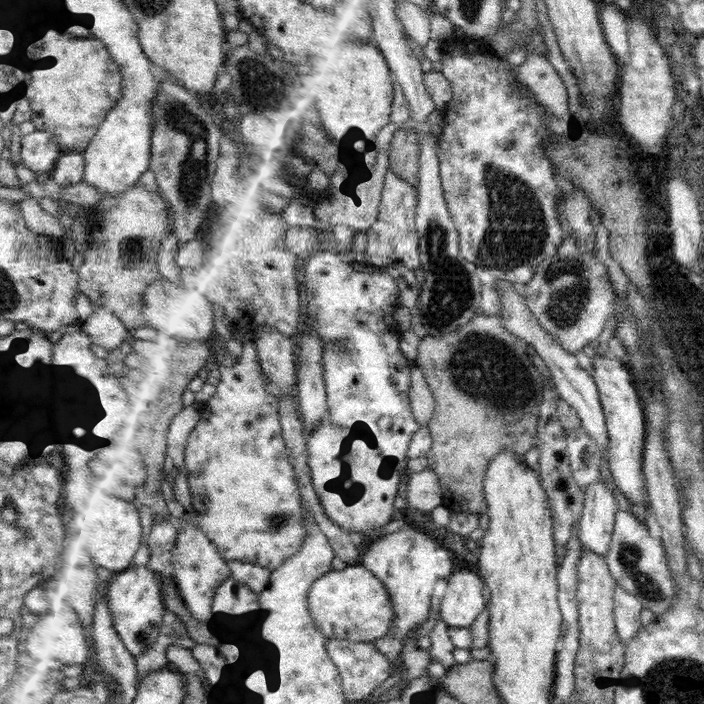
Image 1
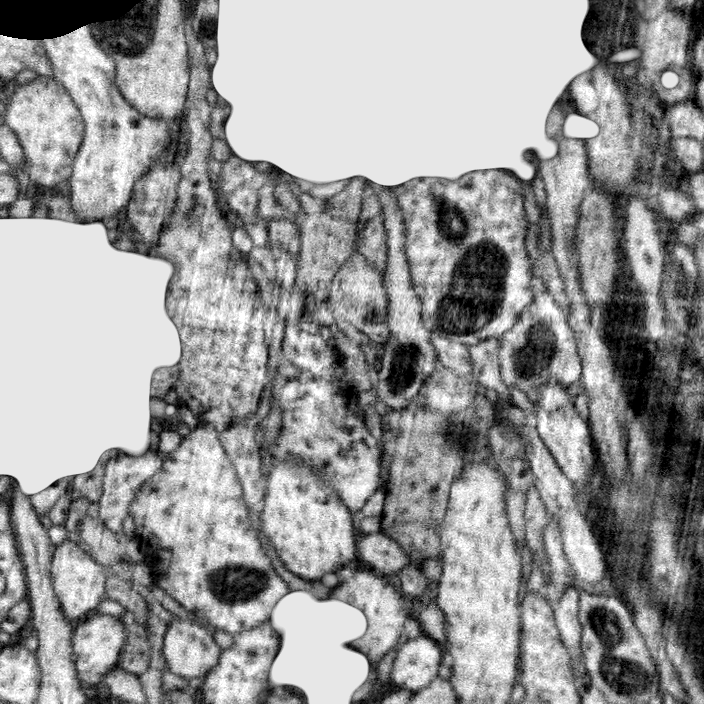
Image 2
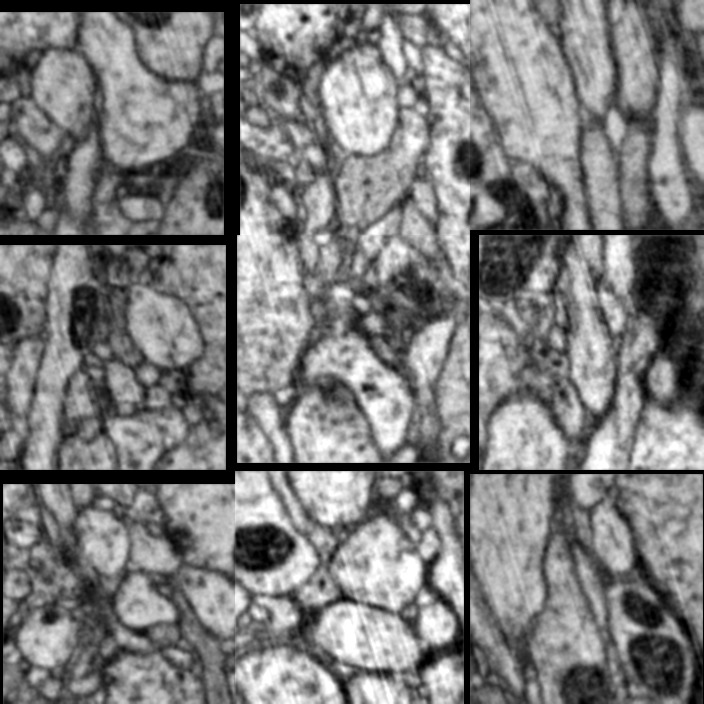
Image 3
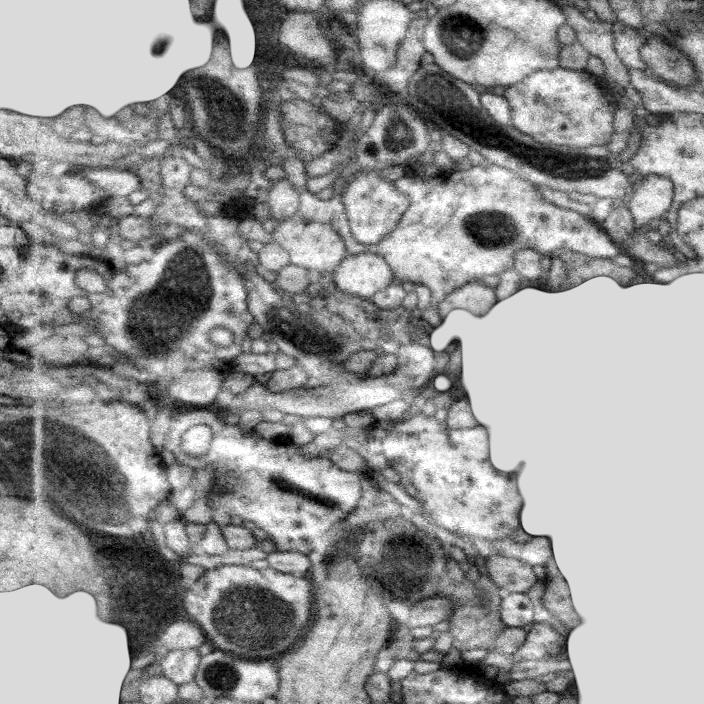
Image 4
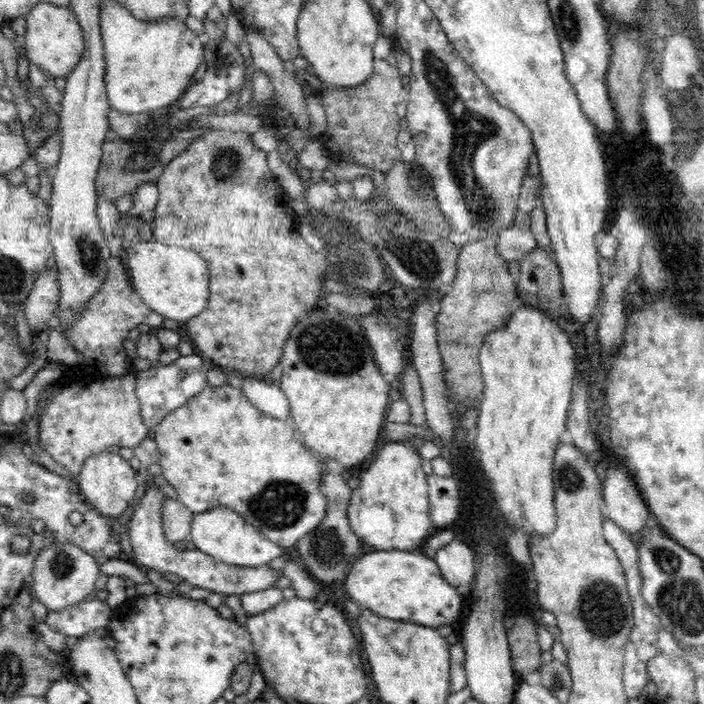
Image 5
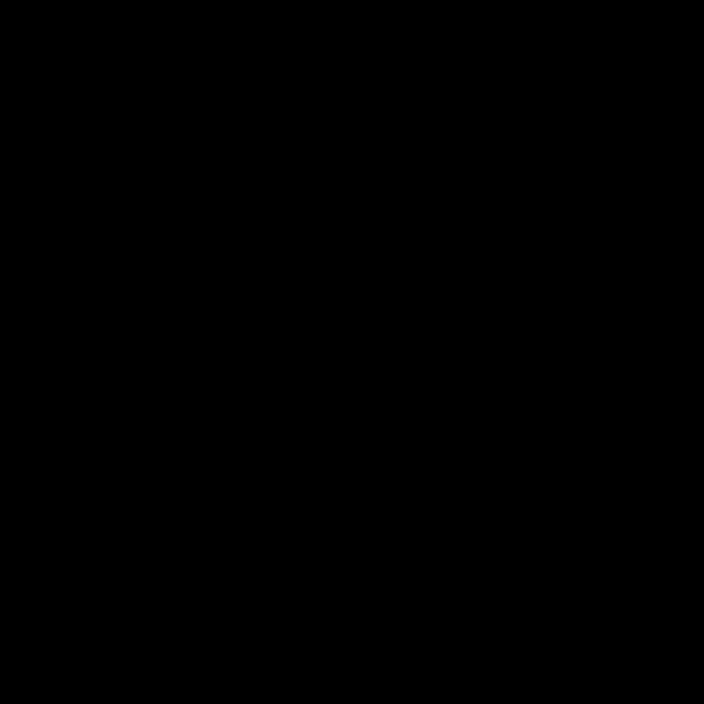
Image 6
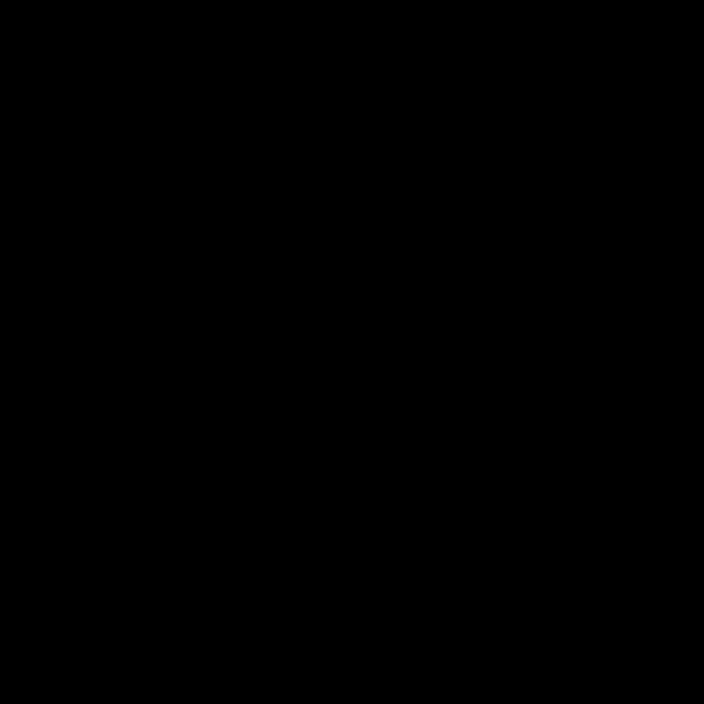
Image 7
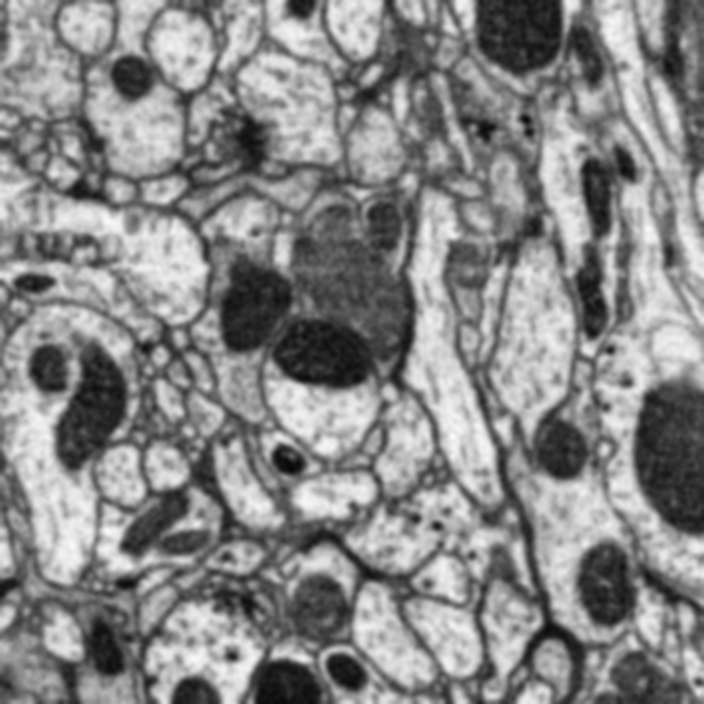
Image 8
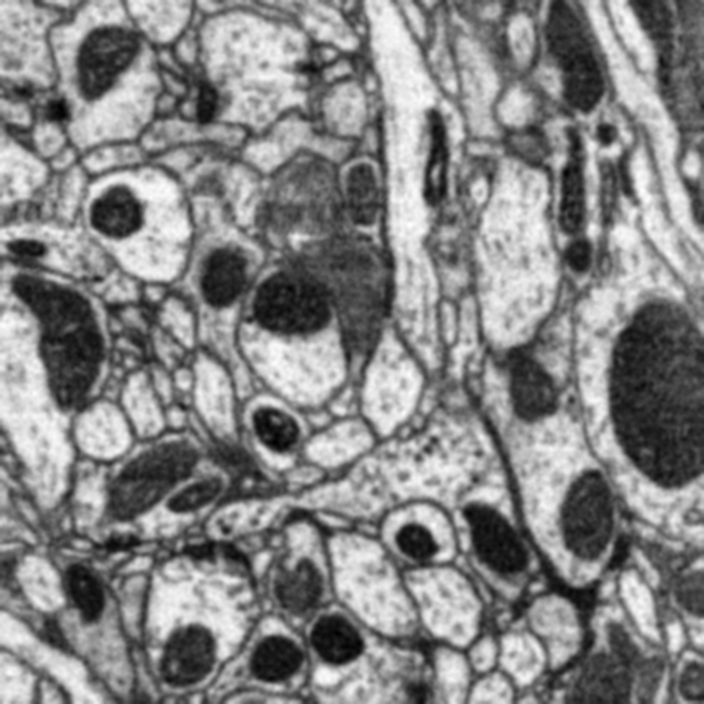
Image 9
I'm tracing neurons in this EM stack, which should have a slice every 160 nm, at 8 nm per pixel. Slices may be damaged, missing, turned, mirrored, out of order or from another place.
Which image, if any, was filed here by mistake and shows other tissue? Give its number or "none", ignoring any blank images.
4

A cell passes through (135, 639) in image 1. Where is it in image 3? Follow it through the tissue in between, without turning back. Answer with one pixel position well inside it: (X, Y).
(137, 603)

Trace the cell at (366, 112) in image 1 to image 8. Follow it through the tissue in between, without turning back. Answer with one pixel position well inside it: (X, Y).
(355, 10)

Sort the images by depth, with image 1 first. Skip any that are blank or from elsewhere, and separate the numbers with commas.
1, 2, 3, 5, 8, 9

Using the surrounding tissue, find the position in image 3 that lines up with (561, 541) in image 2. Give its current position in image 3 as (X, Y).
(586, 511)

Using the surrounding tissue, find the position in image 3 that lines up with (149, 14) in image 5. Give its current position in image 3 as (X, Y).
(159, 60)

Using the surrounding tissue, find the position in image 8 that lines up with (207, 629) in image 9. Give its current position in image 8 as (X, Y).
(223, 667)

